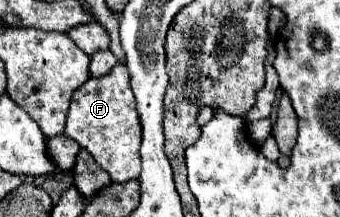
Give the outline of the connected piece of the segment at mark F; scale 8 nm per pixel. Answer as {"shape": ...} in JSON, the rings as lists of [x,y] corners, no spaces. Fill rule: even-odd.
{"shape":[[[116,64],[102,78],[88,78],[72,96],[64,136],[76,140],[106,170],[112,182],[128,182],[140,176],[140,120],[136,114],[130,76],[124,64]]]}

